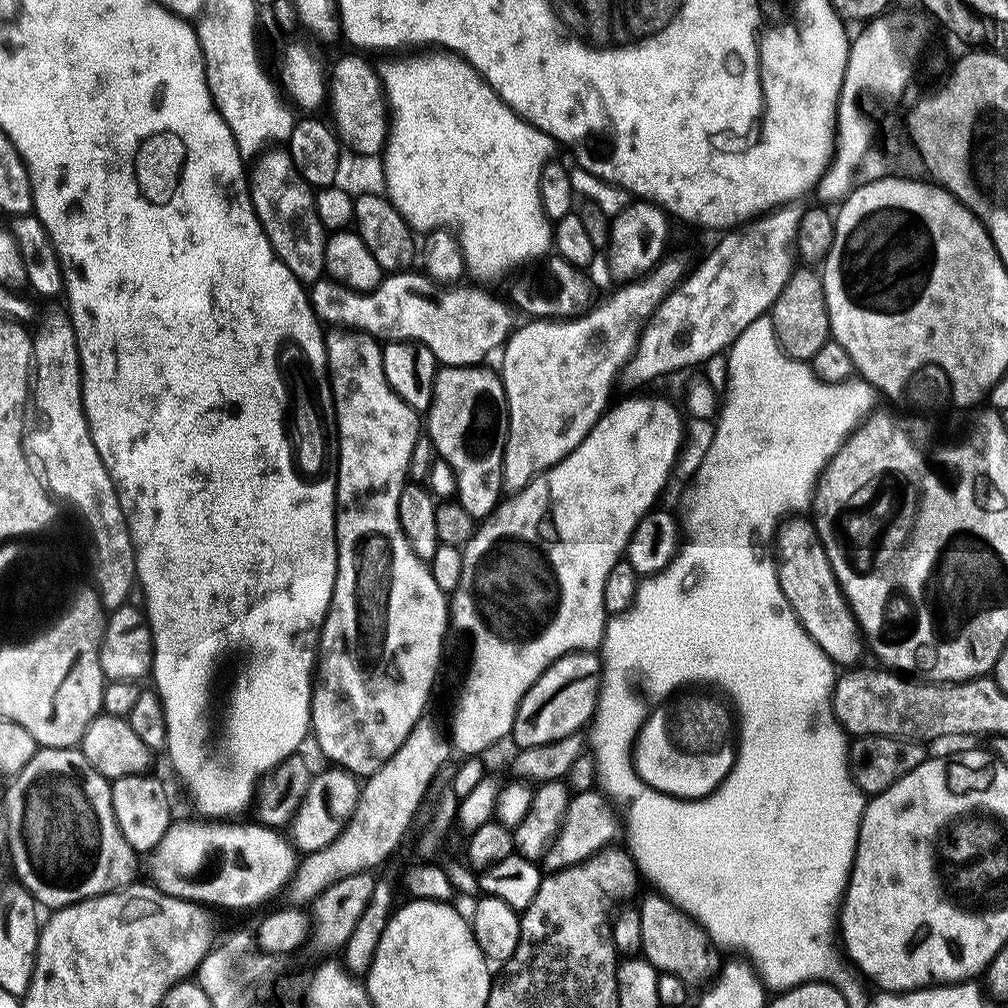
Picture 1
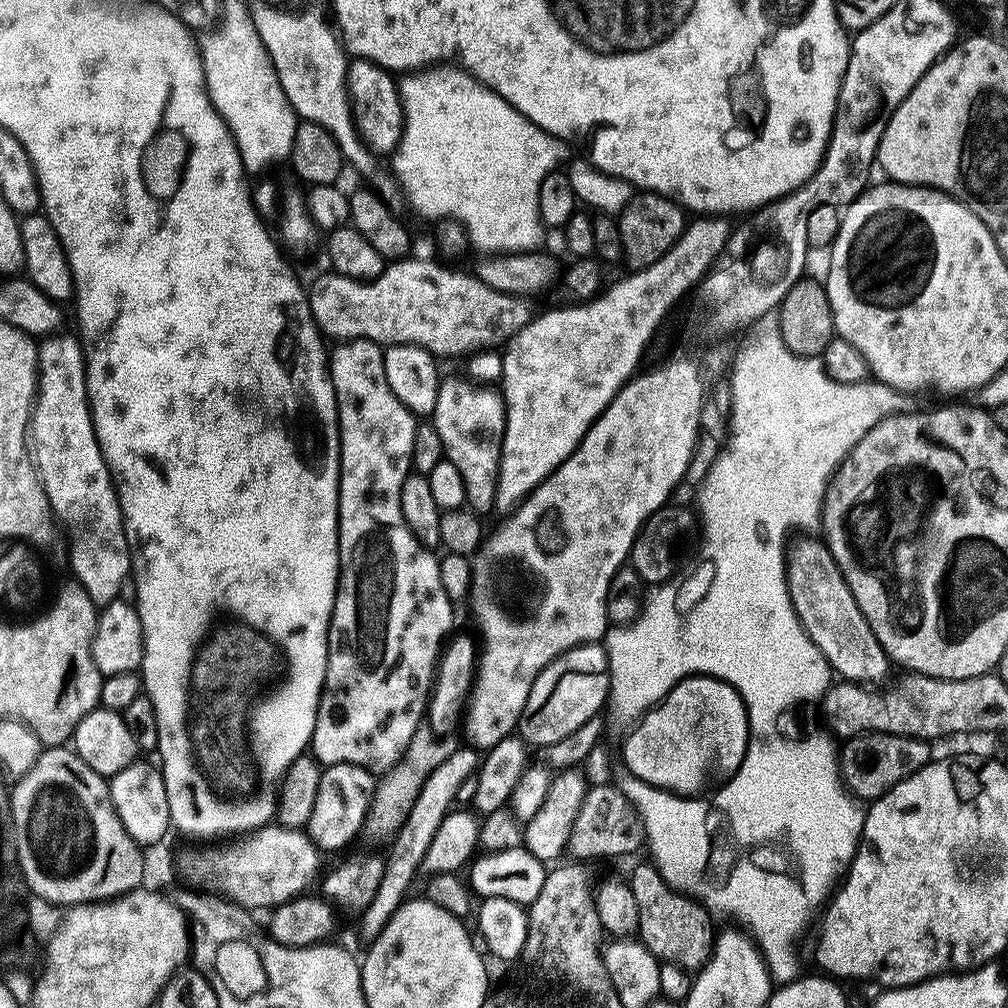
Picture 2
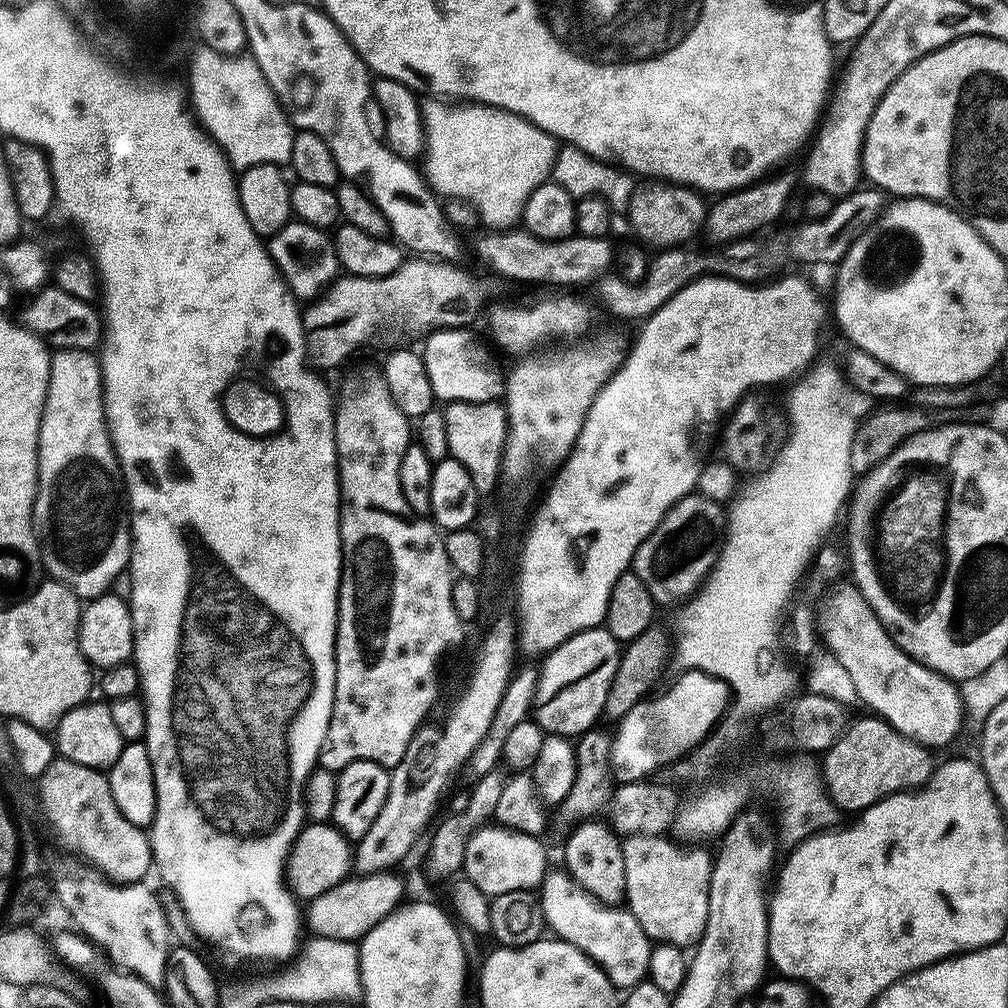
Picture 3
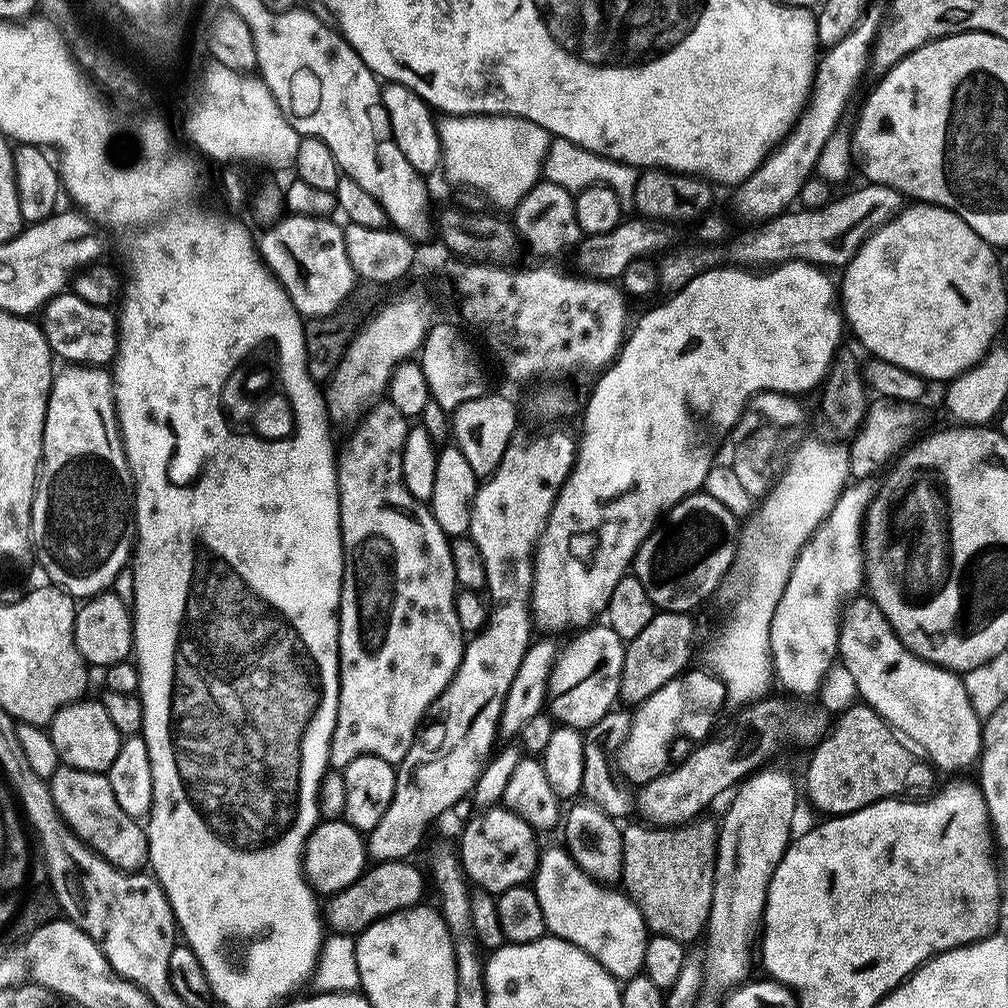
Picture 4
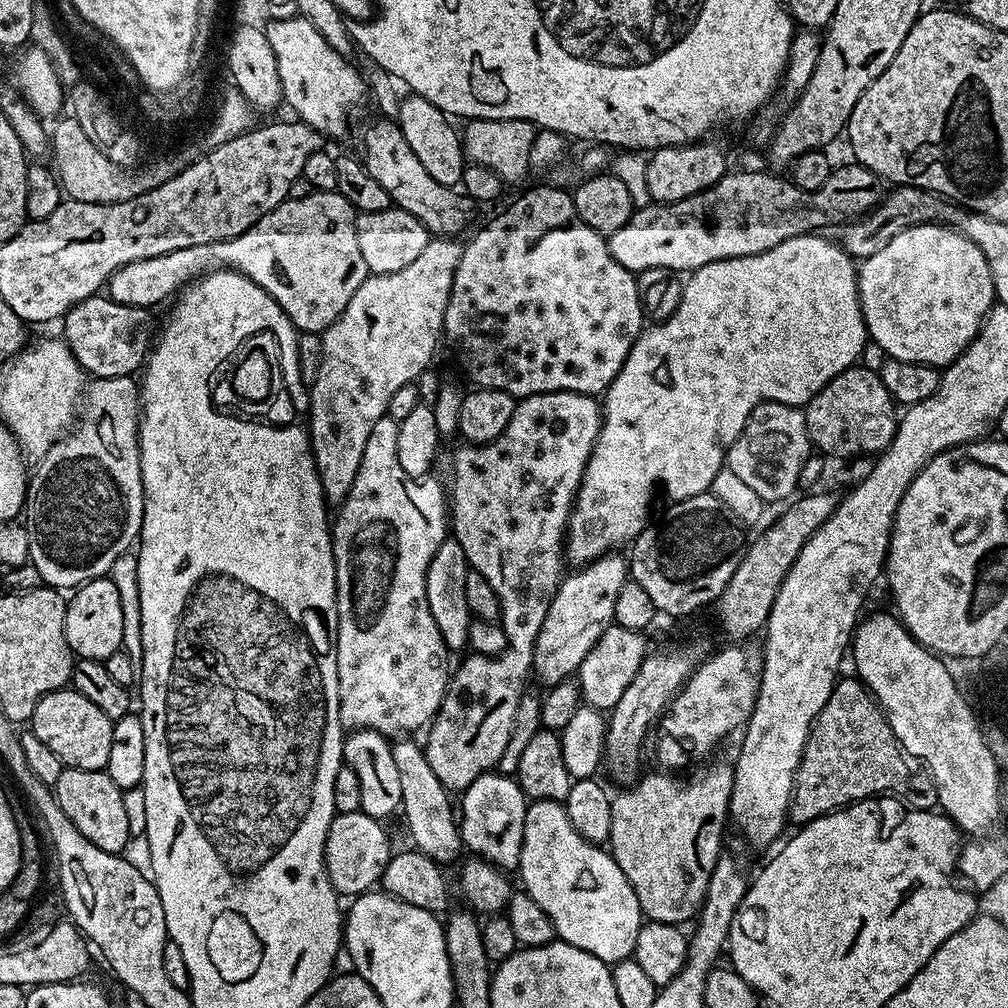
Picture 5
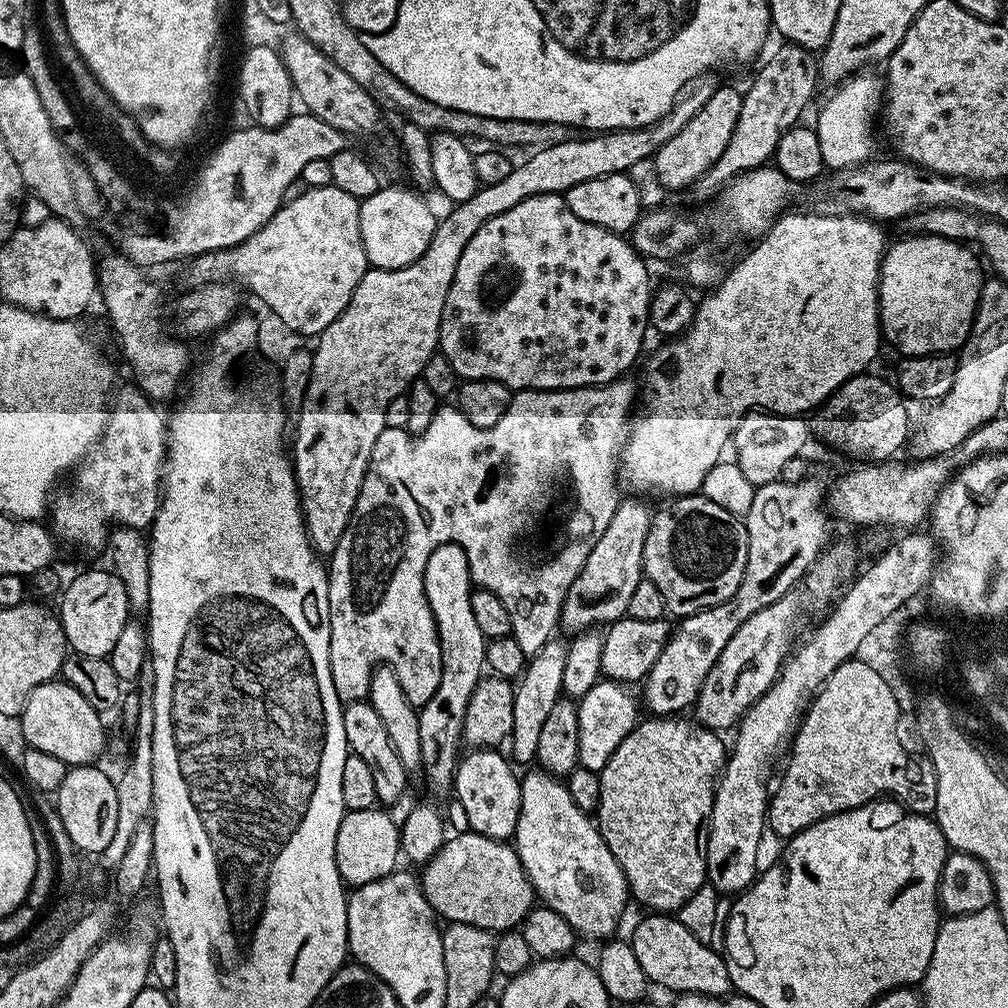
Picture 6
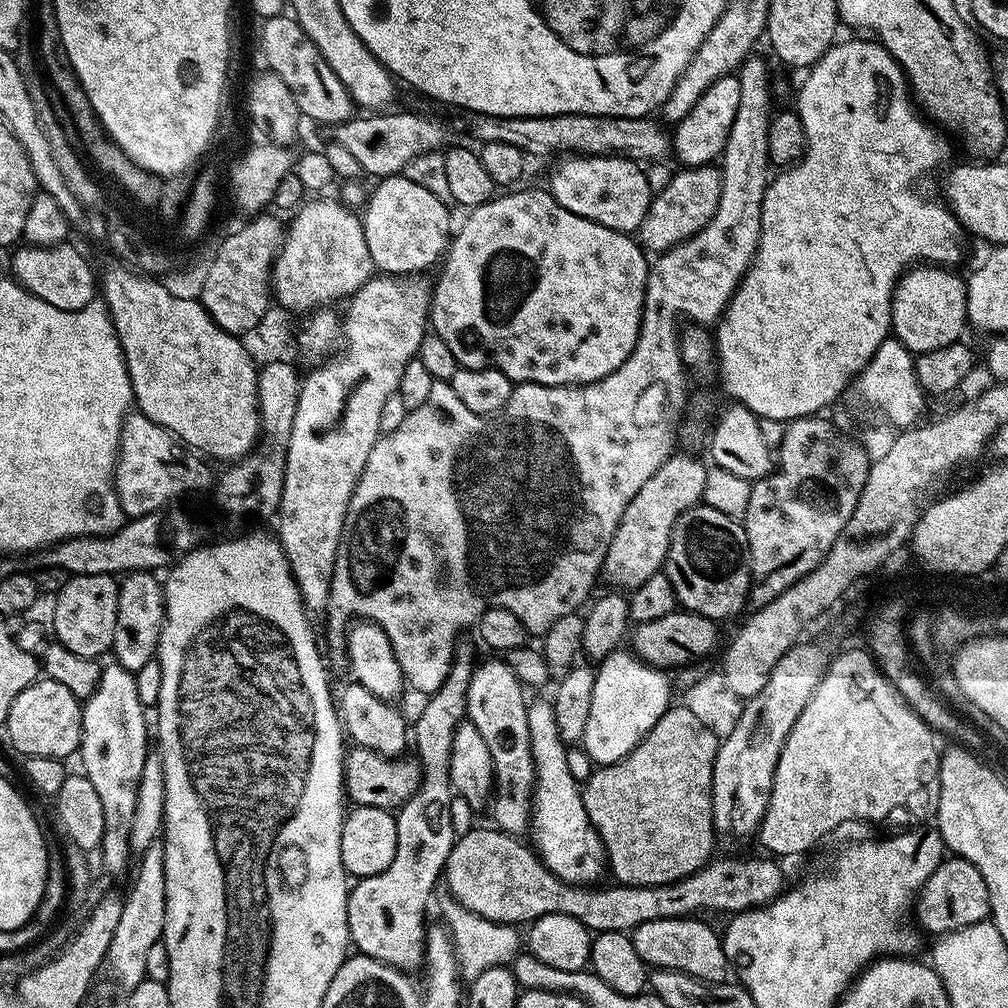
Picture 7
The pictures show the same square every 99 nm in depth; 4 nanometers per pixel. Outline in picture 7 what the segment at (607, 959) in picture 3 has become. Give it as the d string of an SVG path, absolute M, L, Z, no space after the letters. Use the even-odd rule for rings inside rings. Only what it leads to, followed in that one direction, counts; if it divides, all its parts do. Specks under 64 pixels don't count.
M551 699L528 704L528 729L532 739L532 757L536 763L536 783L532 789L530 837L534 851L543 864L566 884L592 886L606 876L604 843L590 822L584 805L582 784L570 774L567 752L558 734Z

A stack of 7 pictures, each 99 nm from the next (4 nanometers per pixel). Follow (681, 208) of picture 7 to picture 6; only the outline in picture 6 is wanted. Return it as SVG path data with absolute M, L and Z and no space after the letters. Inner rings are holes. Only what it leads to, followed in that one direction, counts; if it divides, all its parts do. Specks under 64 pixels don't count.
M787 42L781 45L757 70L752 85L743 89L742 110L734 134L730 134L730 142L726 142L726 150L722 150L722 158L696 180L694 193L698 199L711 201L741 172L765 167L775 157L782 134L801 123L800 115L807 110L818 85L818 60L807 48Z

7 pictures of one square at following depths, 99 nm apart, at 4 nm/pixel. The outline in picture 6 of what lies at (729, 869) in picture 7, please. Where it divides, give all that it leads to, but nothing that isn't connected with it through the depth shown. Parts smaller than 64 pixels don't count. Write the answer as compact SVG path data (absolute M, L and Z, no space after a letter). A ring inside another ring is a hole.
M471 830L449 835L423 868L424 873L418 876L420 891L444 922L466 923L491 934L503 934L521 927L537 899L515 847Z

